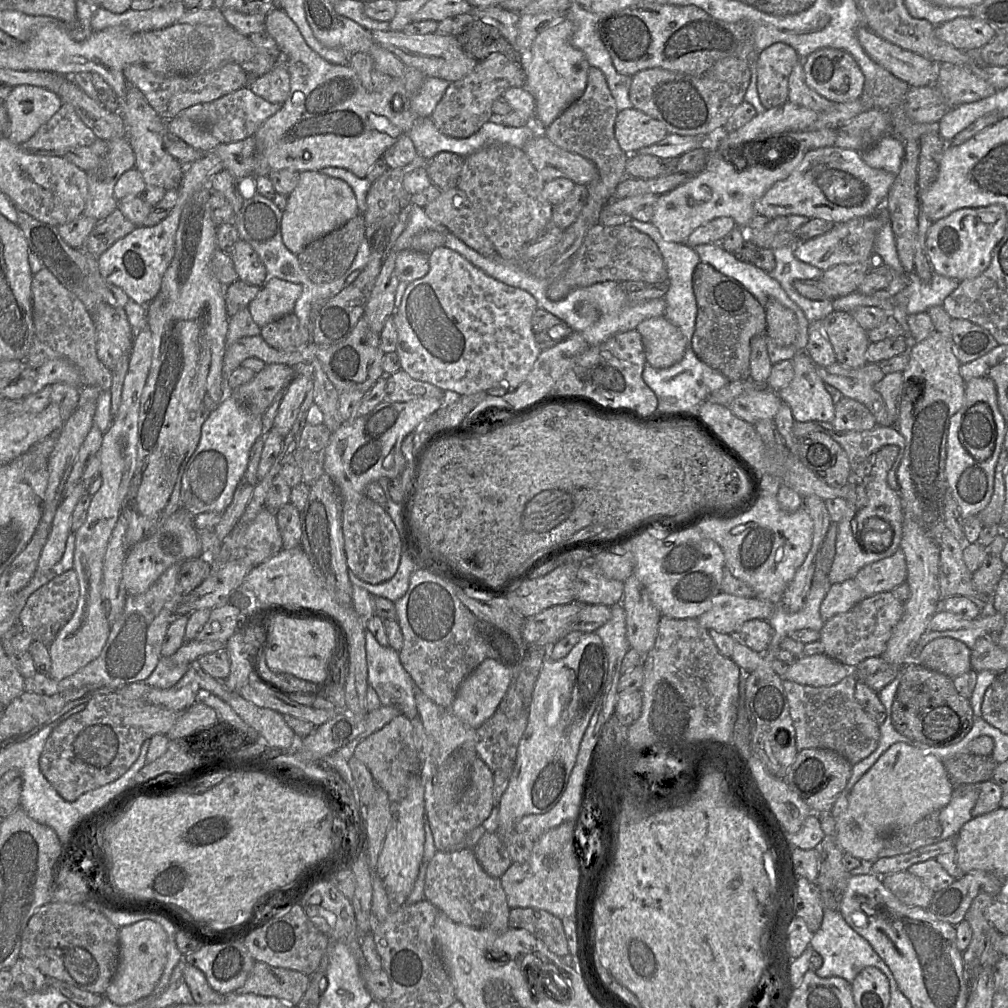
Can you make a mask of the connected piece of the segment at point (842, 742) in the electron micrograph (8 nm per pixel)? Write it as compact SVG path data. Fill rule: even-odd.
M852 670L832 686L813 687L783 680L798 752L808 748L828 749L842 755L854 765L876 750L880 740L880 727L857 702L856 682Z

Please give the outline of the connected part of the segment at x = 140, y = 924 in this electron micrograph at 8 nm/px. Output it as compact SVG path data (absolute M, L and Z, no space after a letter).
M141 920L119 929L119 962L105 996L116 1005L128 1005L151 994L167 963L167 933L152 920Z

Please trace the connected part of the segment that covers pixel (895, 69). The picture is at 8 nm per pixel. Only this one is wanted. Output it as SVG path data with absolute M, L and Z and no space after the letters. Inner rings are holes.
M865 25L857 28L857 38L868 56L878 65L907 82L910 87L934 86L938 80L938 65L923 56L892 44L870 31Z

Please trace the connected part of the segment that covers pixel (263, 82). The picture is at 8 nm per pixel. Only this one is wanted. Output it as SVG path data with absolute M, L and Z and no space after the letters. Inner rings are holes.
M276 64L264 75L250 80L248 87L270 103L283 104L290 92L290 75L286 65Z

